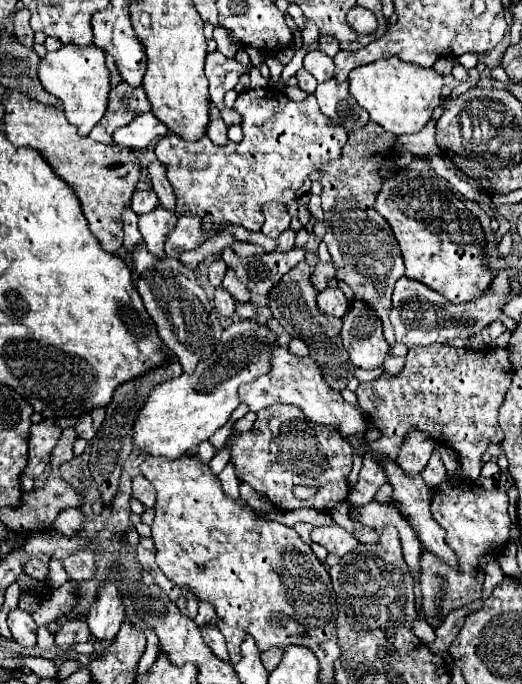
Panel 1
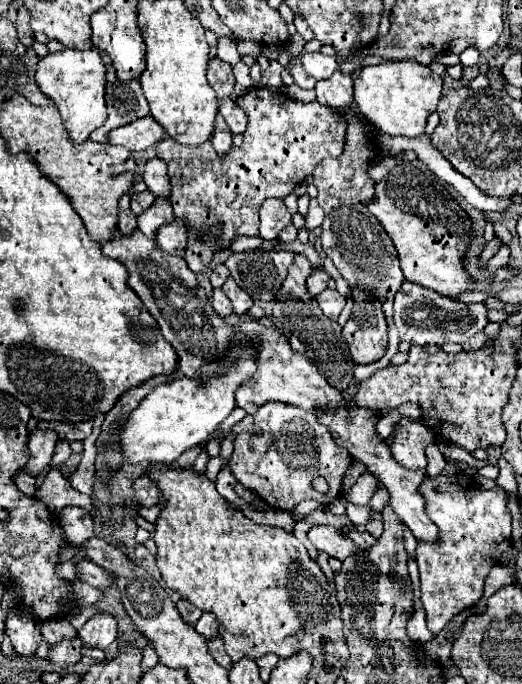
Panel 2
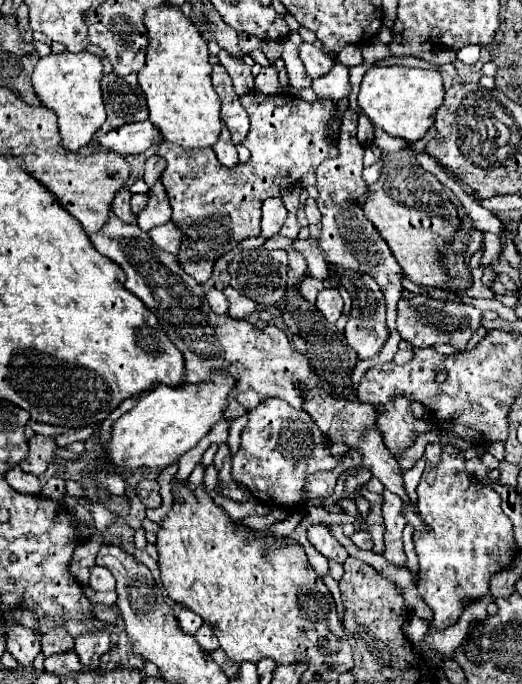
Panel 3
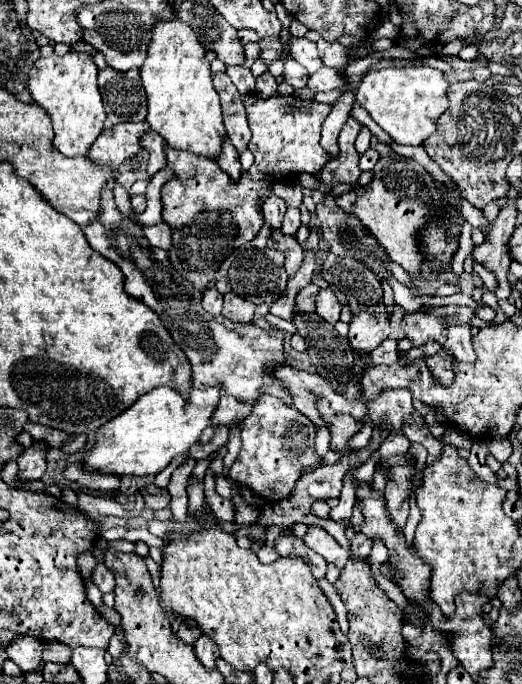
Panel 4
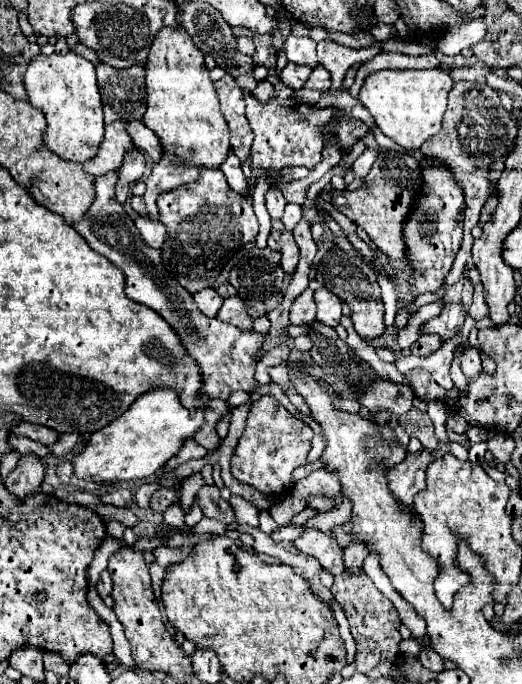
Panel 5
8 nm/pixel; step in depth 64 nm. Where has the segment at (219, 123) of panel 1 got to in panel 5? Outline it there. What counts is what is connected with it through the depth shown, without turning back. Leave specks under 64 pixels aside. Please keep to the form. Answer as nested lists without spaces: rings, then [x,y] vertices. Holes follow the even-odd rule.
[[[234,152],[228,154],[226,162],[220,166],[220,170],[224,172],[228,184],[234,188],[234,192],[240,192],[242,196],[246,196],[246,190],[248,190],[248,182],[246,182],[246,176],[240,168],[240,160],[234,156]]]

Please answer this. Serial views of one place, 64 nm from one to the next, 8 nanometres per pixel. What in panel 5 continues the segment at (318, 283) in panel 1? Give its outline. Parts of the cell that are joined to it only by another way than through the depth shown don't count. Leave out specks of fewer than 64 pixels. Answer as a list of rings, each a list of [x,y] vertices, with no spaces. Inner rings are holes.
[[[308,288],[302,292],[294,304],[290,306],[290,322],[294,326],[304,326],[310,324],[316,318],[316,306],[314,306],[314,292]]]

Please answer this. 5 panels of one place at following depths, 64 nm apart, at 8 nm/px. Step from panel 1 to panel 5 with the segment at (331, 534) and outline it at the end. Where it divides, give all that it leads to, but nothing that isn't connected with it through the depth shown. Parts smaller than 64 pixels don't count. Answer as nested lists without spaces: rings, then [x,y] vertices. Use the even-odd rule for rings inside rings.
[[[306,530],[292,544],[300,552],[314,556],[320,562],[322,570],[328,570],[332,576],[338,576],[338,574],[344,572],[342,550],[330,534],[324,534],[324,532],[318,532],[318,530]]]

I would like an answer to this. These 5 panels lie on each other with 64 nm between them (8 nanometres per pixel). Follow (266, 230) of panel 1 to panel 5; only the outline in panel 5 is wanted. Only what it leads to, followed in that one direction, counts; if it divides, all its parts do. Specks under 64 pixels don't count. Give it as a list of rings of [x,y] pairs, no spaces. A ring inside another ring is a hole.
[[[272,186],[272,188],[266,192],[266,208],[268,208],[272,220],[280,220],[280,218],[282,218],[284,206],[286,206],[286,198],[282,196],[280,188]]]

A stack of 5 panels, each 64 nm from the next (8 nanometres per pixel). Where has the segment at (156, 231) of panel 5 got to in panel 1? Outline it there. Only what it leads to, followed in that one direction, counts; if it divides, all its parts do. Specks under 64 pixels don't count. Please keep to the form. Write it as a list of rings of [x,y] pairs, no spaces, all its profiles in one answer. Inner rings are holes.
[[[198,216],[178,217],[174,230],[164,240],[164,252],[170,258],[180,256],[180,252],[196,250],[206,240],[206,232],[202,230],[202,220]]]

